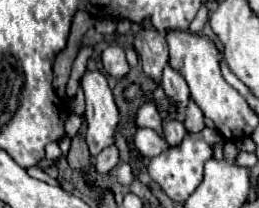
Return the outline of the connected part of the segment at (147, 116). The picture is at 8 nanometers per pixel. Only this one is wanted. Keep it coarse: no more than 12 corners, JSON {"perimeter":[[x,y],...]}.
{"perimeter":[[141,103],[137,109],[137,127],[155,129],[163,135],[153,103]]}

